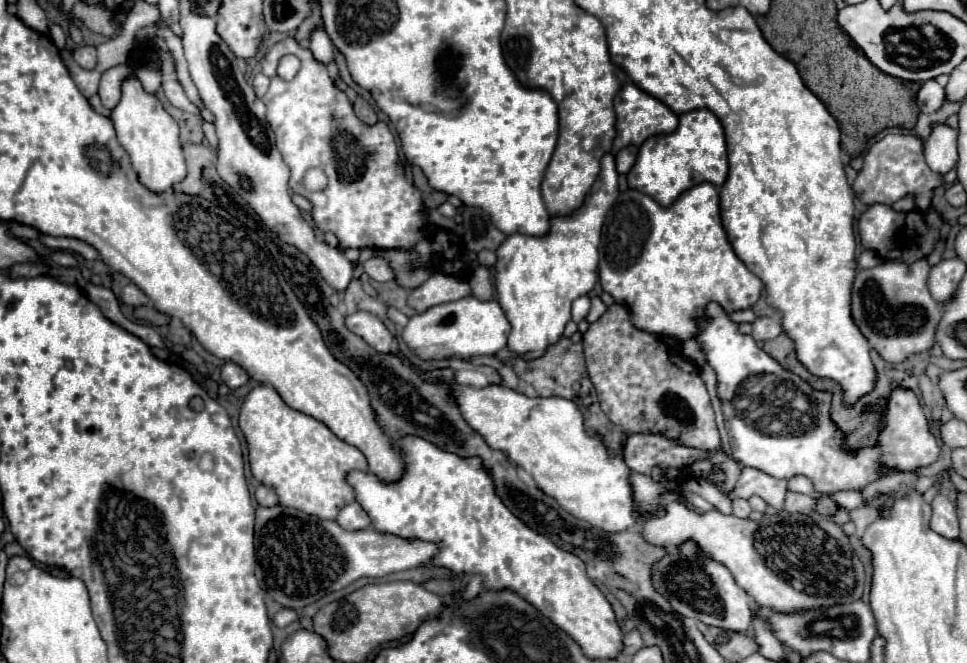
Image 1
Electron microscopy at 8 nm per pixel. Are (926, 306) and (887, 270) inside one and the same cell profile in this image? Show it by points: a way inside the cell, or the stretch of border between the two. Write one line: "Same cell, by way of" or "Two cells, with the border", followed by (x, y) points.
Same cell, by way of (926, 304), (917, 300)

